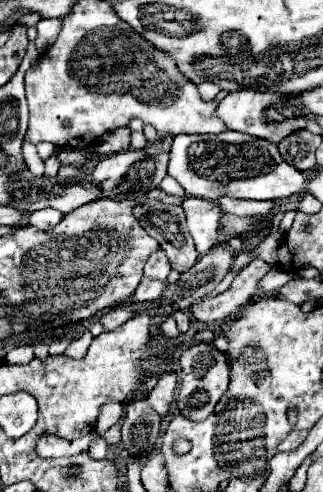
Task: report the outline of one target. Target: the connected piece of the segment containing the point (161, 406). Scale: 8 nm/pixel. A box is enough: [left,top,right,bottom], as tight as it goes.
[144,374,176,418]

